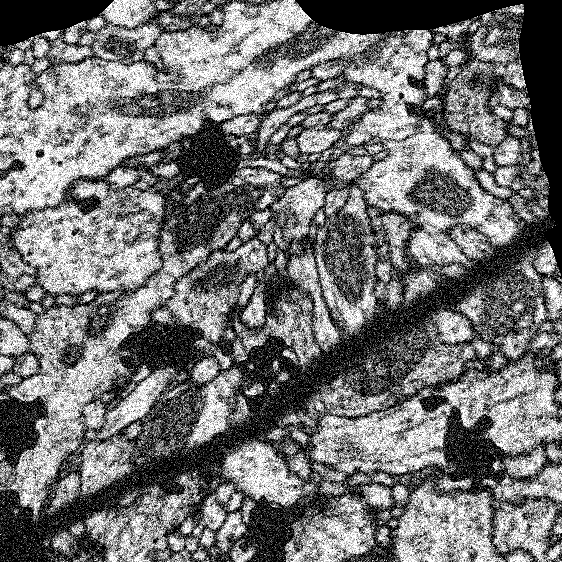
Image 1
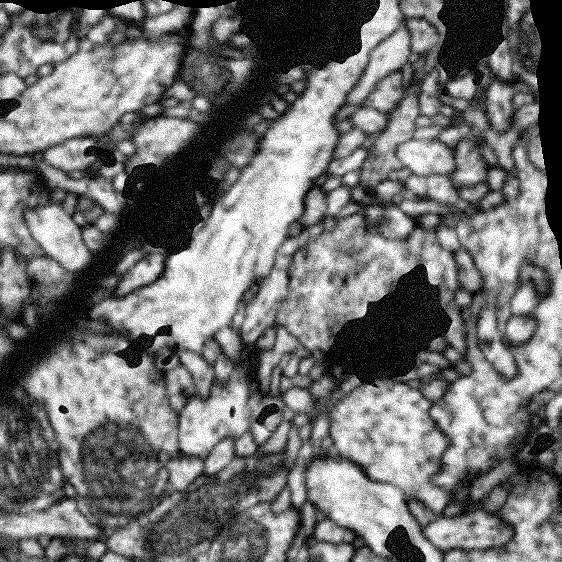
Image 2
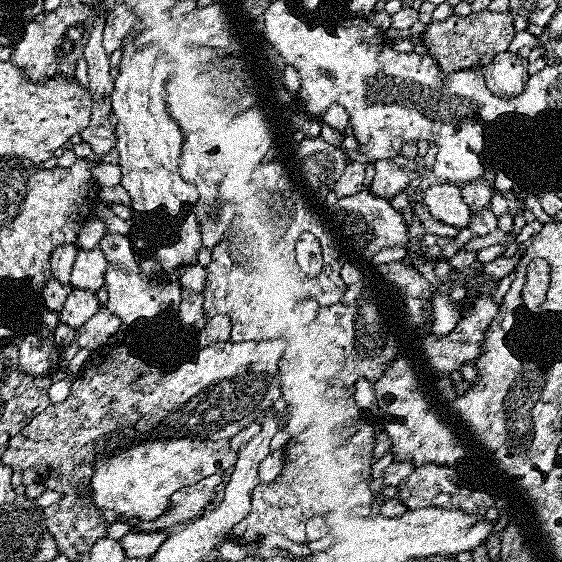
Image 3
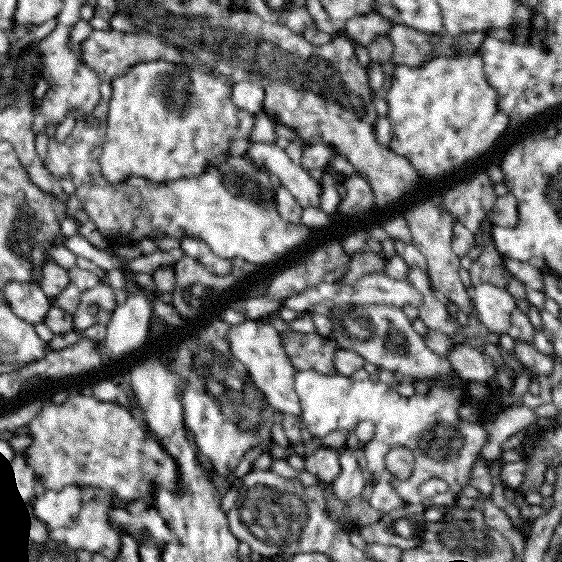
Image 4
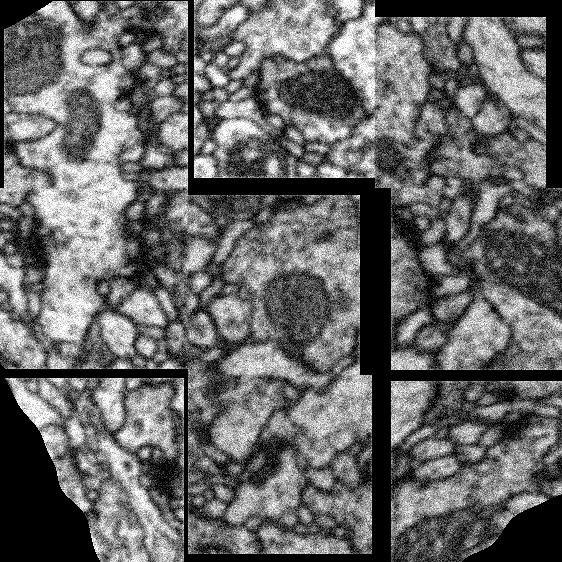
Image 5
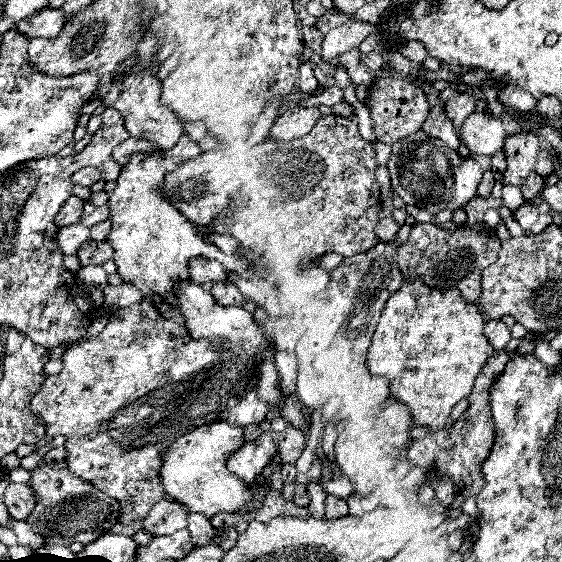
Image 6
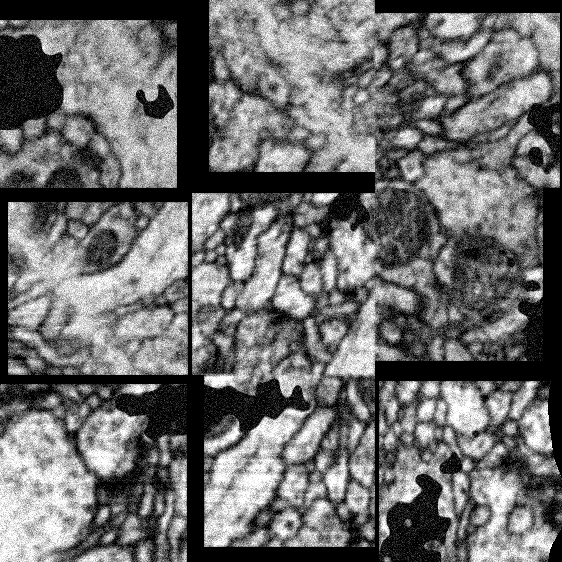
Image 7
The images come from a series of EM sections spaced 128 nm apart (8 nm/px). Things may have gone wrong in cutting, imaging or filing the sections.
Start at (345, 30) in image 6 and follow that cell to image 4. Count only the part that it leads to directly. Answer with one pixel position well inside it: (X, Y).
(349, 483)

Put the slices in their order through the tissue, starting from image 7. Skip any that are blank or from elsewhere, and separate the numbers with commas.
7, 2, 4, 1, 3, 5, 6

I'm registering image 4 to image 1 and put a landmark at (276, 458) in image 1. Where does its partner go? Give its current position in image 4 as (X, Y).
(147, 325)

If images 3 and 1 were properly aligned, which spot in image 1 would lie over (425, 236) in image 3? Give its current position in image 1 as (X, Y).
(285, 161)

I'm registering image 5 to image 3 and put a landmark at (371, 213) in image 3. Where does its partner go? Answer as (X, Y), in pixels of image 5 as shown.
(226, 161)

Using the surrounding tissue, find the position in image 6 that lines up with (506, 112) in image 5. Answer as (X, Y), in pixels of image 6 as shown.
(368, 505)

